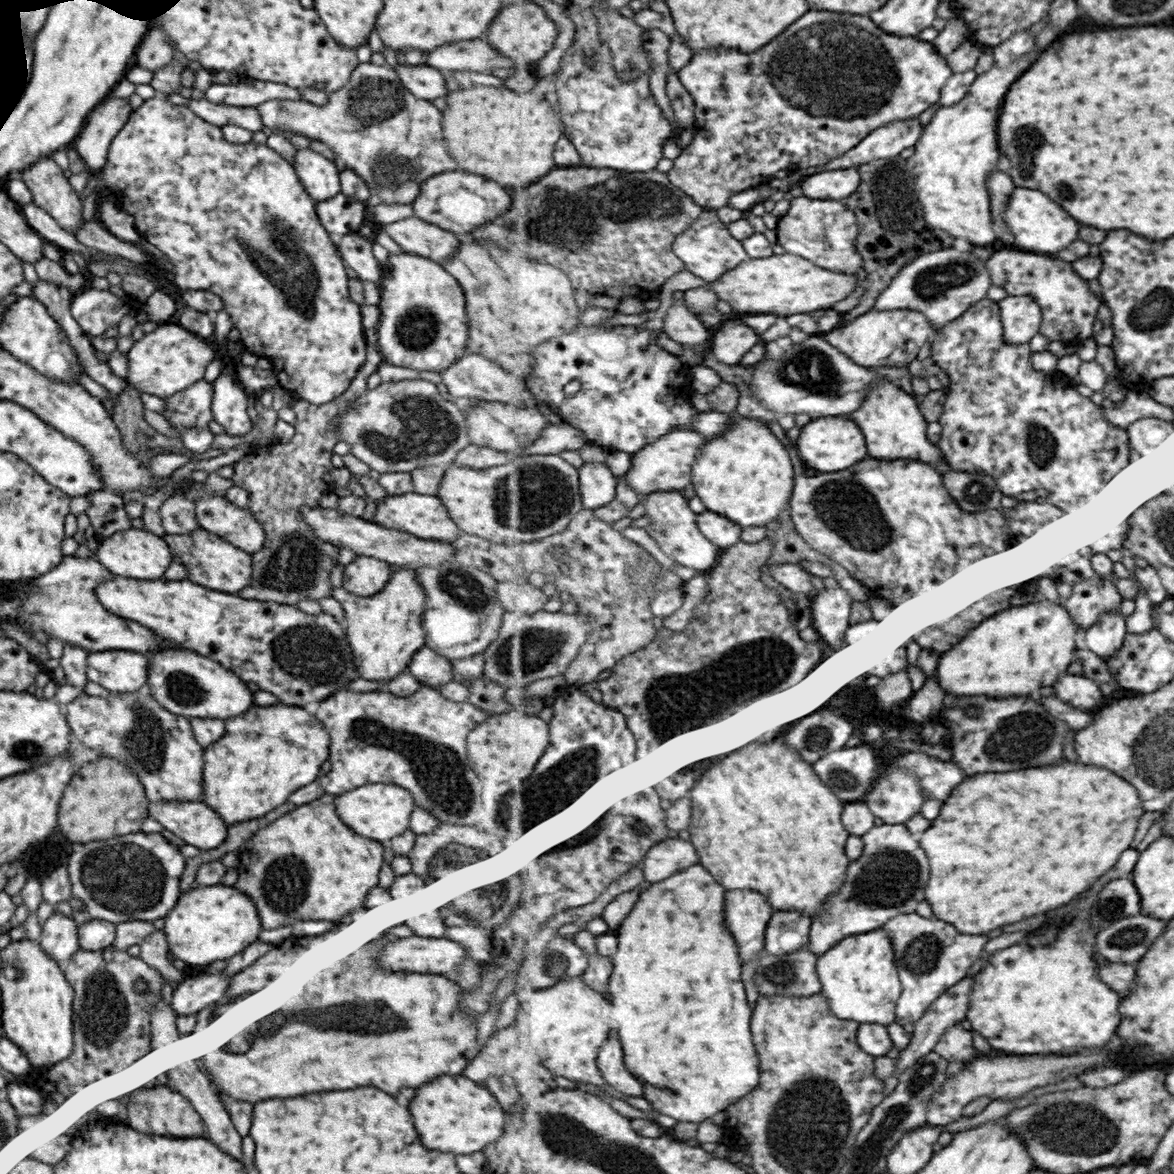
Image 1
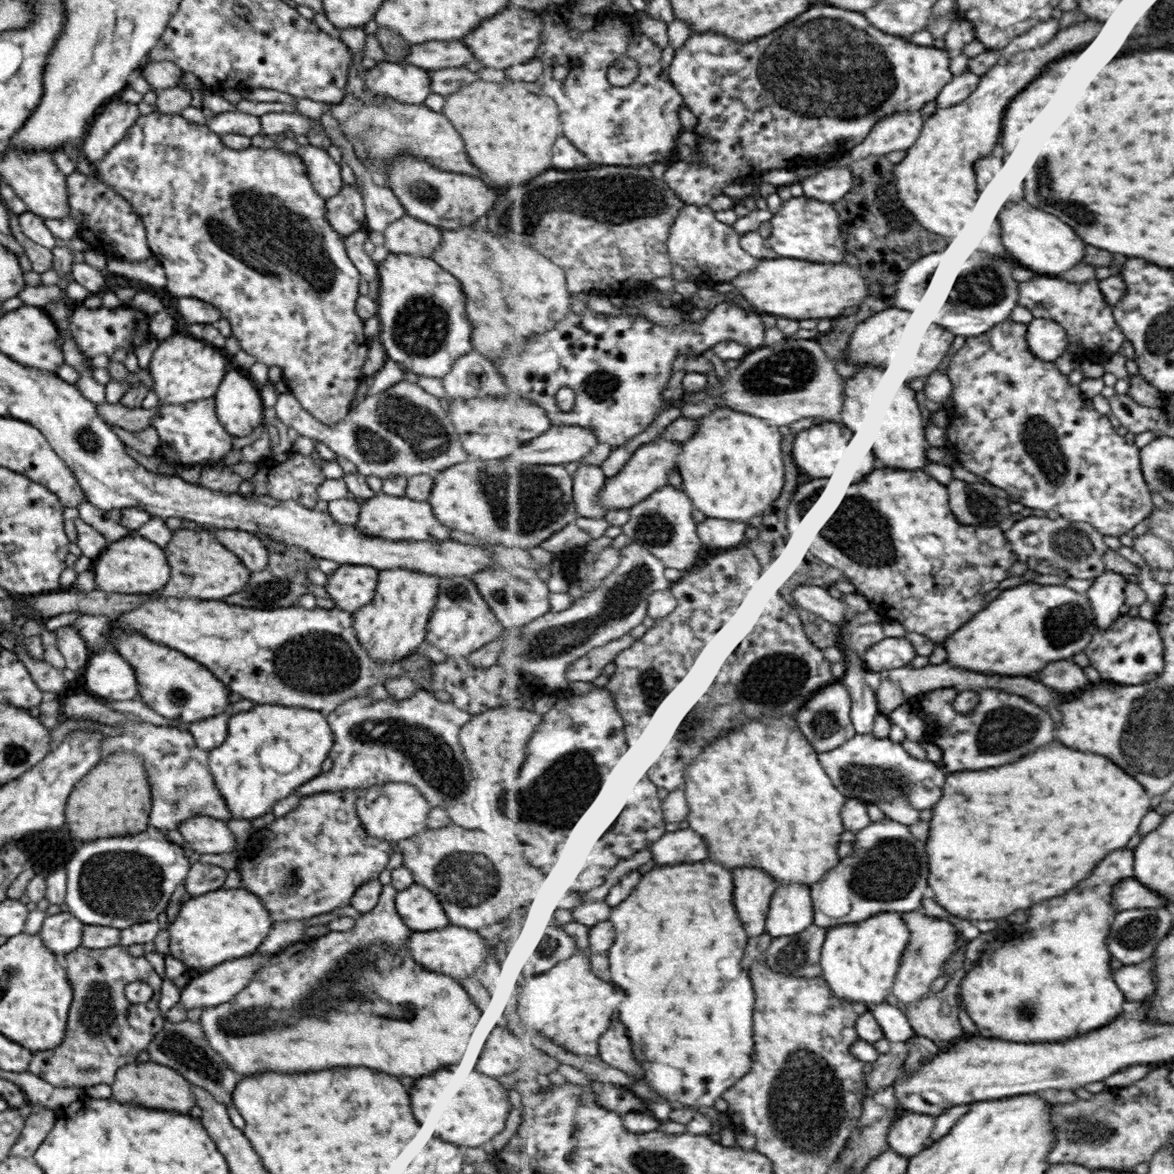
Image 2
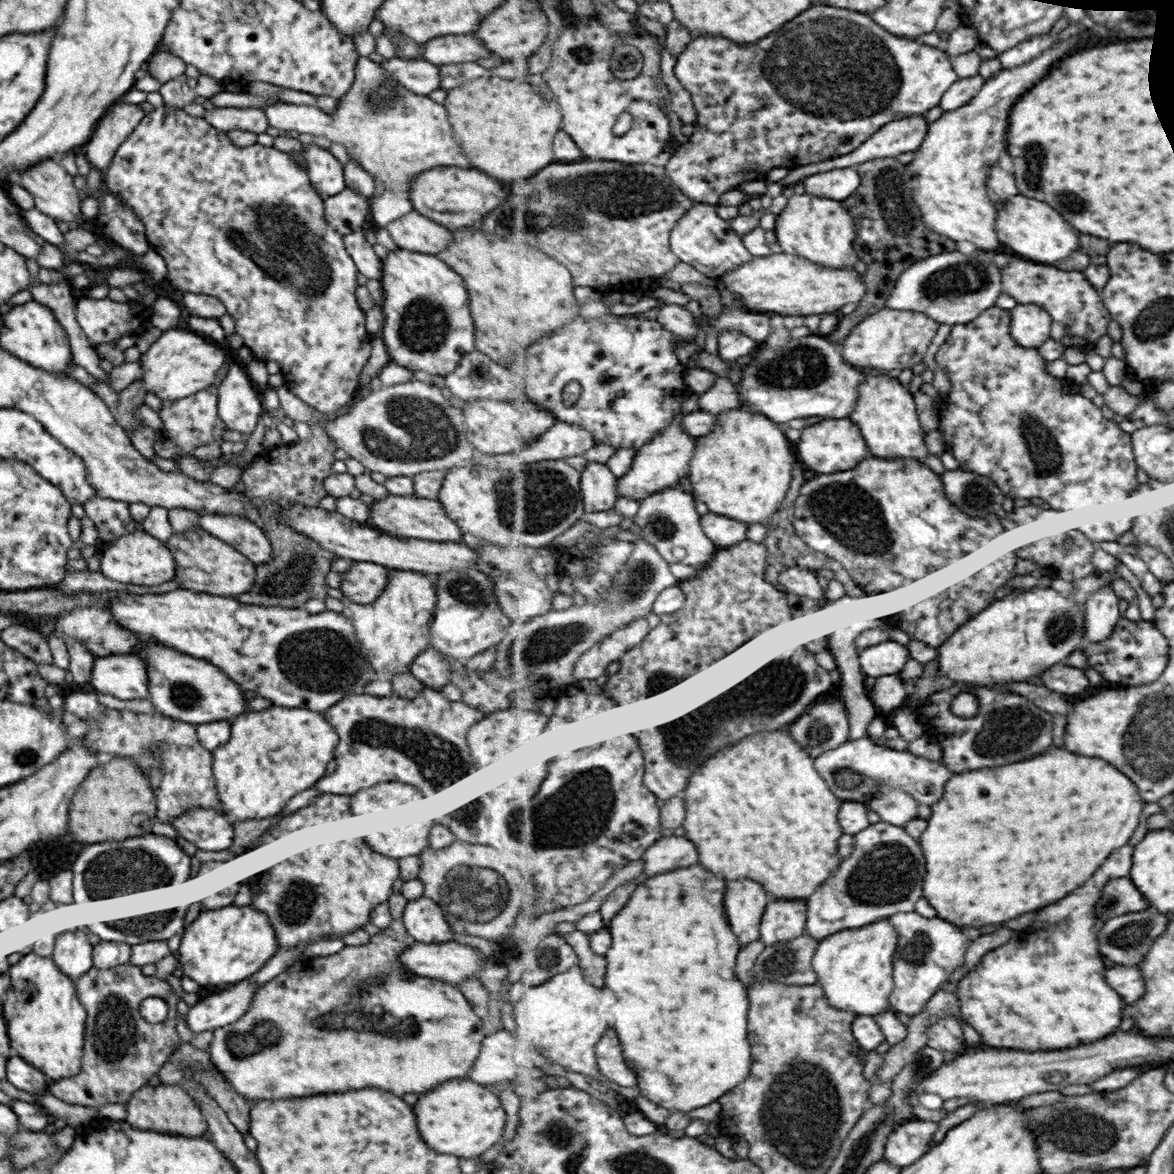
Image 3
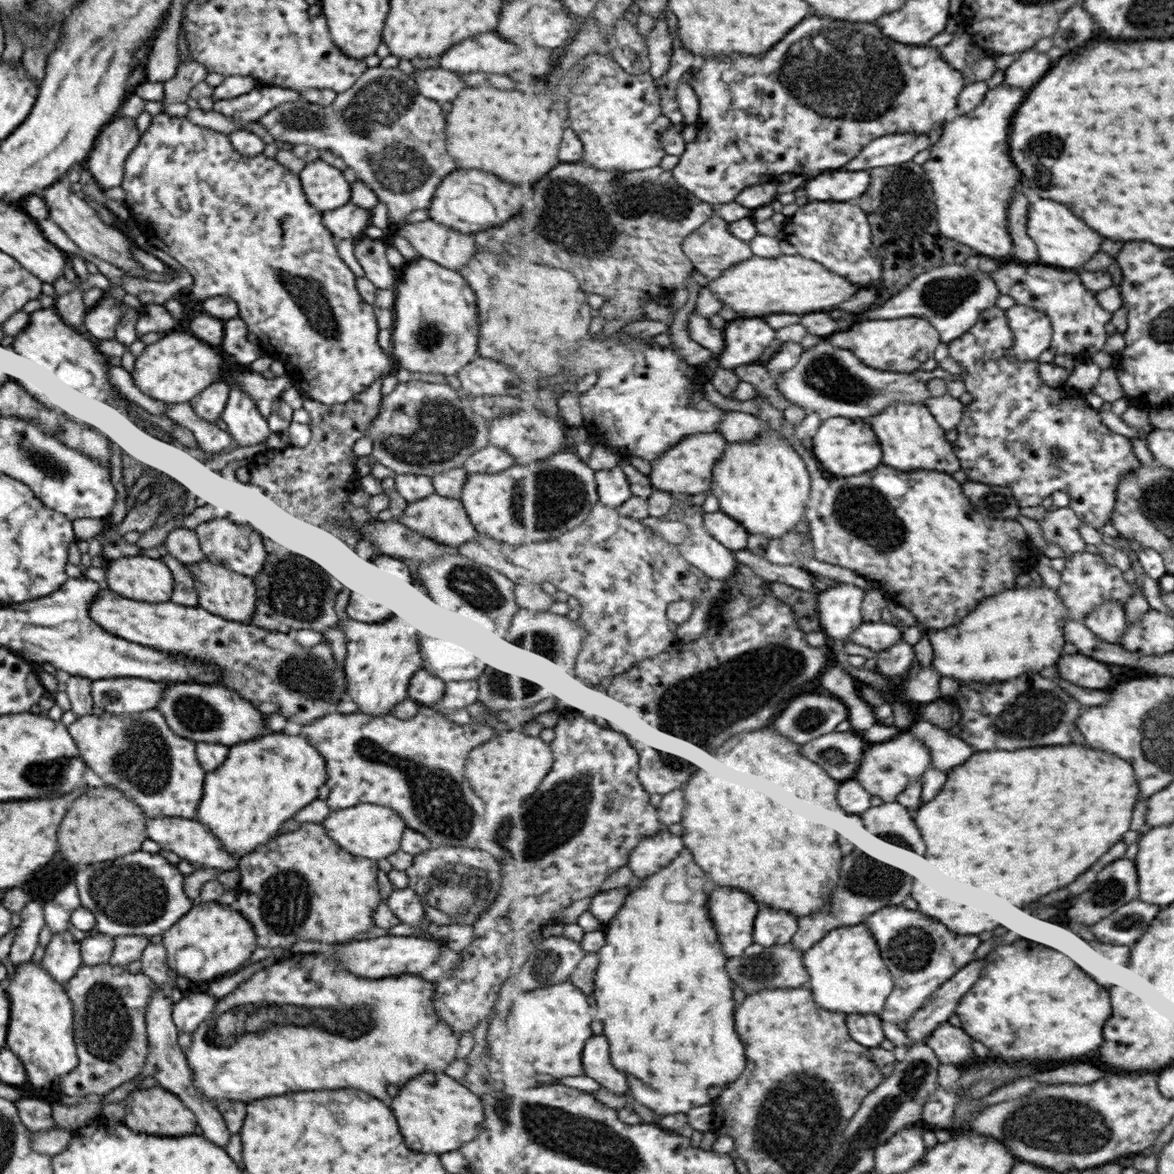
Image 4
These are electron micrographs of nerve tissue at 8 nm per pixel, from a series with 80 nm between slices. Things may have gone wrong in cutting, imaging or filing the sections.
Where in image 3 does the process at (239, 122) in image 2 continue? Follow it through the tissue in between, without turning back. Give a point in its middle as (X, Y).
(224, 120)

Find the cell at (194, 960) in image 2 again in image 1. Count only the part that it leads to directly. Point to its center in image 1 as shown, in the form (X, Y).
(207, 927)

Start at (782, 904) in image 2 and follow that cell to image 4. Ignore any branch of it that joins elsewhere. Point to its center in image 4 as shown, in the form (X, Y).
(773, 927)

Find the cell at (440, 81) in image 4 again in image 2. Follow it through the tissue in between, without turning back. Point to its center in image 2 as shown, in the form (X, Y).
(403, 82)

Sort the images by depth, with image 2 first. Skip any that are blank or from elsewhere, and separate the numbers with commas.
2, 3, 1, 4

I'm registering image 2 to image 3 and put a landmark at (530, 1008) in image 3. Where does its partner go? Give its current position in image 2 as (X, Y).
(531, 1000)

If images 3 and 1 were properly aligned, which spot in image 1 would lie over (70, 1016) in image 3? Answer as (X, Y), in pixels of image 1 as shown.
(60, 996)

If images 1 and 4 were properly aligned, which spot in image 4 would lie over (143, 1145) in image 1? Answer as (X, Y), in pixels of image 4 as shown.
(137, 1139)

